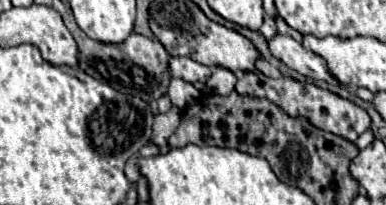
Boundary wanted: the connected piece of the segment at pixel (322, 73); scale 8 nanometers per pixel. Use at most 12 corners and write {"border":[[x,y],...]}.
{"border":[[293,37],[269,39],[269,49],[287,67],[313,81],[341,85],[321,55]]}

